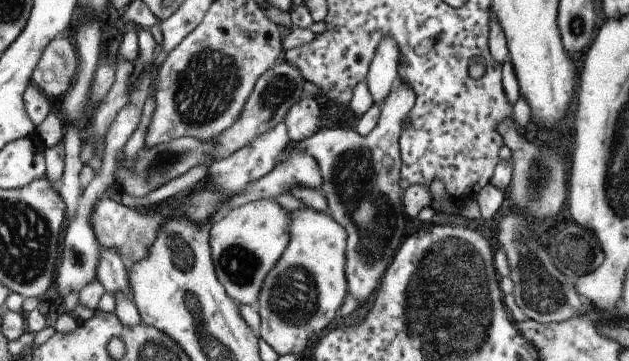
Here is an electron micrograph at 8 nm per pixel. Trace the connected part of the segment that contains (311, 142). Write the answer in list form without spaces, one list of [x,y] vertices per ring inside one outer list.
[[[400,82],[396,86],[396,90],[392,92],[392,96],[388,98],[388,102],[384,102],[384,106],[380,106],[378,126],[368,136],[358,134],[354,126],[322,128],[316,136],[312,136],[308,140],[302,140],[302,142],[290,140],[288,150],[284,150],[284,154],[278,158],[278,164],[284,164],[290,156],[310,154],[322,166],[322,176],[324,176],[322,194],[328,202],[328,212],[336,218],[336,222],[340,222],[348,230],[348,292],[350,292],[350,296],[360,300],[360,306],[370,300],[374,290],[378,290],[382,276],[386,276],[388,268],[392,266],[392,262],[400,254],[400,248],[404,246],[404,230],[406,230],[406,222],[410,220],[410,216],[402,202],[402,196],[404,196],[402,194],[402,190],[404,190],[402,188],[402,166],[404,166],[402,122],[408,118],[410,110],[414,110],[416,100],[418,100],[416,90],[412,86]]]

